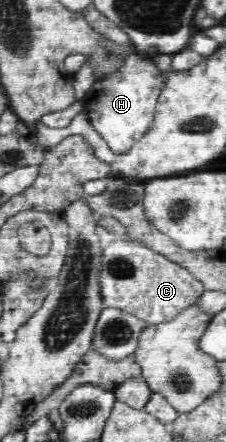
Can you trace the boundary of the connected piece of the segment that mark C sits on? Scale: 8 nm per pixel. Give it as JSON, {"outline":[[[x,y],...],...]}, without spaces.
{"outline":[[[120,239],[104,249],[98,283],[104,306],[132,313],[151,325],[170,321],[182,310],[195,305],[206,291],[203,282],[184,266],[138,241]]]}

